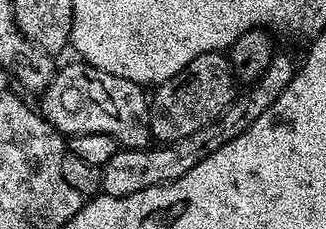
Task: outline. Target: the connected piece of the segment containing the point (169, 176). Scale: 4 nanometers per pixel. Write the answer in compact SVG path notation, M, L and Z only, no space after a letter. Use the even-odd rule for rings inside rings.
M276 52L269 68L265 68L265 72L261 72L259 79L250 83L244 89L247 91L244 94L242 91L223 115L215 118L205 128L193 132L193 136L185 136L176 142L155 144L141 150L120 148L113 156L113 160L109 160L109 164L101 167L103 171L101 176L102 193L109 196L133 196L133 192L141 192L141 188L153 188L185 176L185 172L189 172L189 168L193 168L193 164L201 164L201 160L205 160L213 152L217 152L217 148L221 148L221 144L229 144L229 140L237 140L237 136L241 136L241 132L245 132L245 128L249 128L249 124L253 124L253 120L258 120L261 117L261 112L265 112L269 108L269 104L273 104L273 100L277 100L277 96L281 96L281 92L285 92L289 80L293 80L296 73L297 58L295 62L293 55Z

